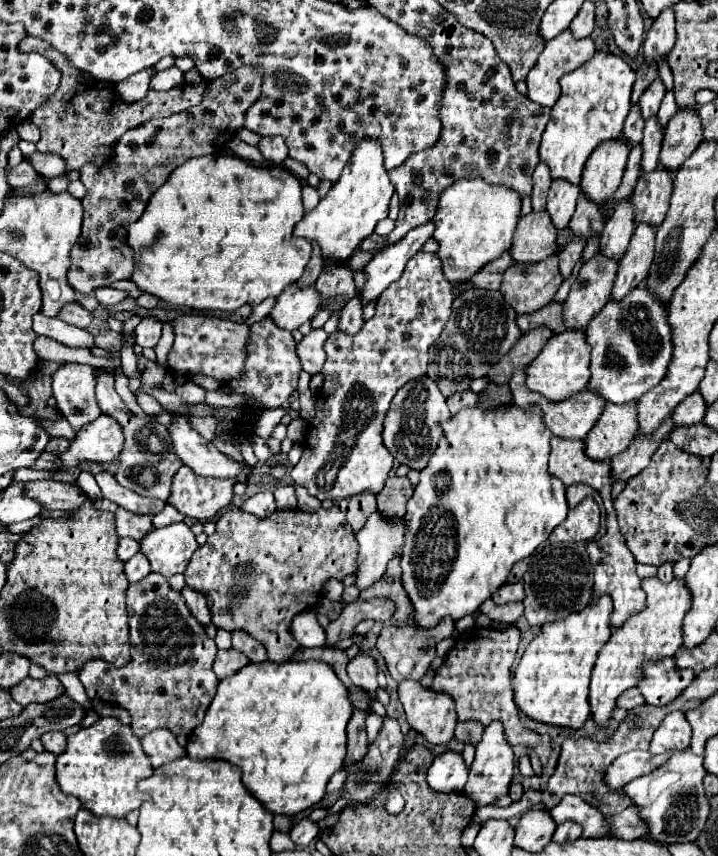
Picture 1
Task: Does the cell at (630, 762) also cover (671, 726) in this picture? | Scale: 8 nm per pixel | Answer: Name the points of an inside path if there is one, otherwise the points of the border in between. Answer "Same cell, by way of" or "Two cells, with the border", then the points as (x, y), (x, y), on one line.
Two cells, with the border (648, 750), (652, 755), (661, 755), (662, 753), (665, 753), (669, 750), (677, 750), (677, 752)

